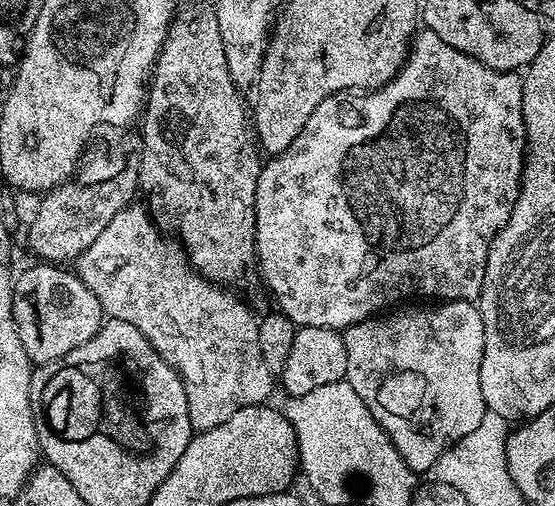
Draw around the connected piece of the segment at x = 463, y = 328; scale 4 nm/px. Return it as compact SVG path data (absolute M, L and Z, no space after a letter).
M441 302L440 304L426 306L429 306L426 310L401 310L405 308L397 308L392 312L385 312L380 316L374 316L359 324L349 326L343 332L345 347L347 348L345 378L351 384L351 388L355 388L355 392L359 392L359 400L363 400L363 404L367 404L371 416L375 416L377 423L385 429L385 435L395 444L399 456L403 456L403 460L415 472L432 471L436 467L441 453L453 443L458 442L463 436L467 436L467 432L472 432L487 412L483 400L483 388L479 384L479 372L481 371L483 348L485 347L485 333L483 332L480 309L473 302Z

